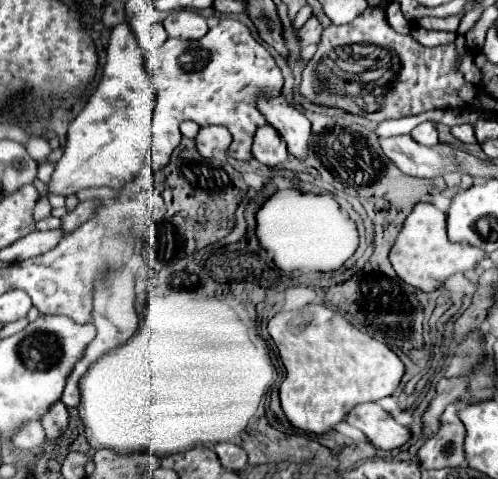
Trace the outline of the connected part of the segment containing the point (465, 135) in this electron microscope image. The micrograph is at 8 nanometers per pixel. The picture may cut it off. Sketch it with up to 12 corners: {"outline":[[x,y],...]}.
{"outline":[[469,124],[456,125],[451,133],[463,143],[477,142]]}

